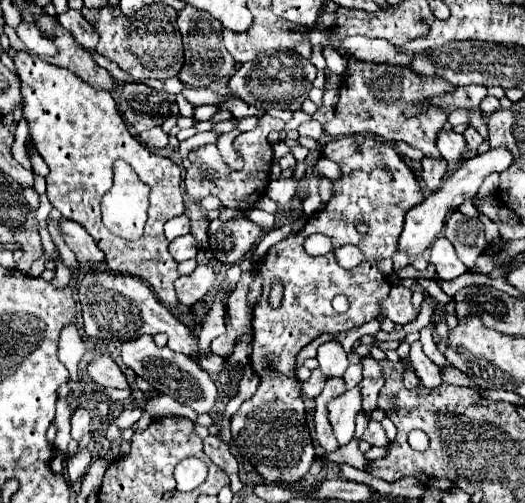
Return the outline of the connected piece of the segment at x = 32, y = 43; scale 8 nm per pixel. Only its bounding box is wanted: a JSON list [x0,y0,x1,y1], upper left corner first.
[16,19,52,57]

